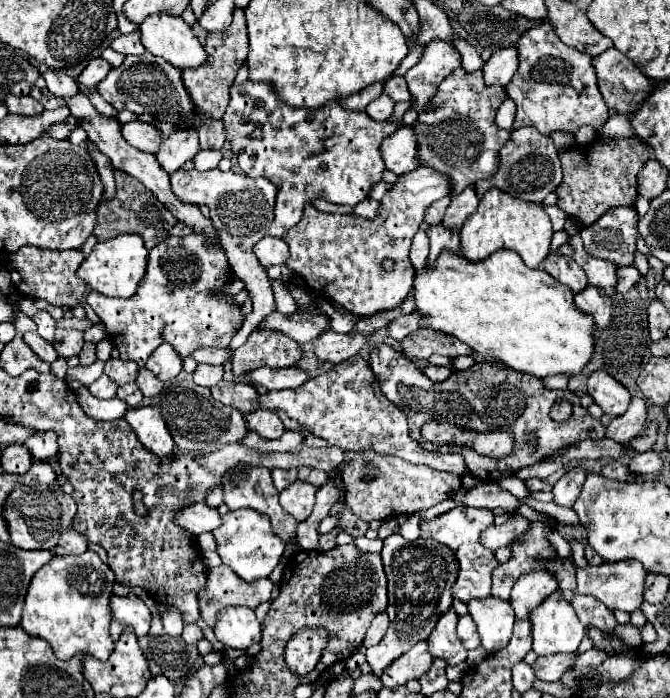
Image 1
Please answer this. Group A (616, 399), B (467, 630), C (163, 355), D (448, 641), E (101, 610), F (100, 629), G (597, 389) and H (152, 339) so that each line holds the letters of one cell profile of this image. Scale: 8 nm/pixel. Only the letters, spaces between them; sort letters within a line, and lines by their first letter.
A G
B
C
D
E F
H

